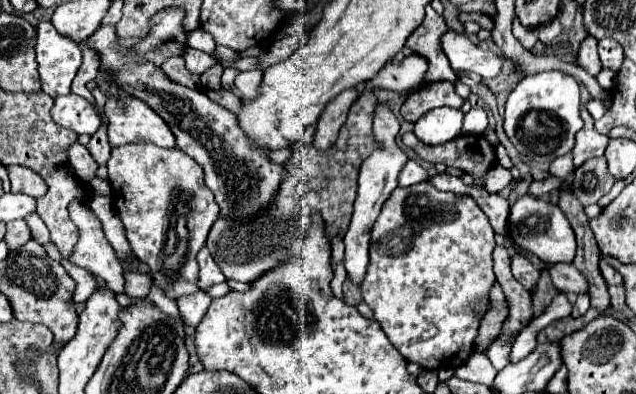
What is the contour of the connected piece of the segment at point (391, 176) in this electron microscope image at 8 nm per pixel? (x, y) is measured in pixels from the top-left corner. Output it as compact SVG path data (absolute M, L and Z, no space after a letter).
M377 103L375 111L373 111L373 137L375 137L377 149L361 163L355 211L353 211L349 229L347 229L345 237L343 237L343 241L345 241L345 269L347 269L347 275L351 277L351 281L355 285L359 285L363 281L363 275L365 275L365 269L367 269L367 263L369 263L371 227L373 227L385 199L399 185L399 173L405 167L405 163L409 161L407 155L395 145L395 137L397 137L399 130L400 123L397 121L397 117L393 115L391 107L387 103Z

